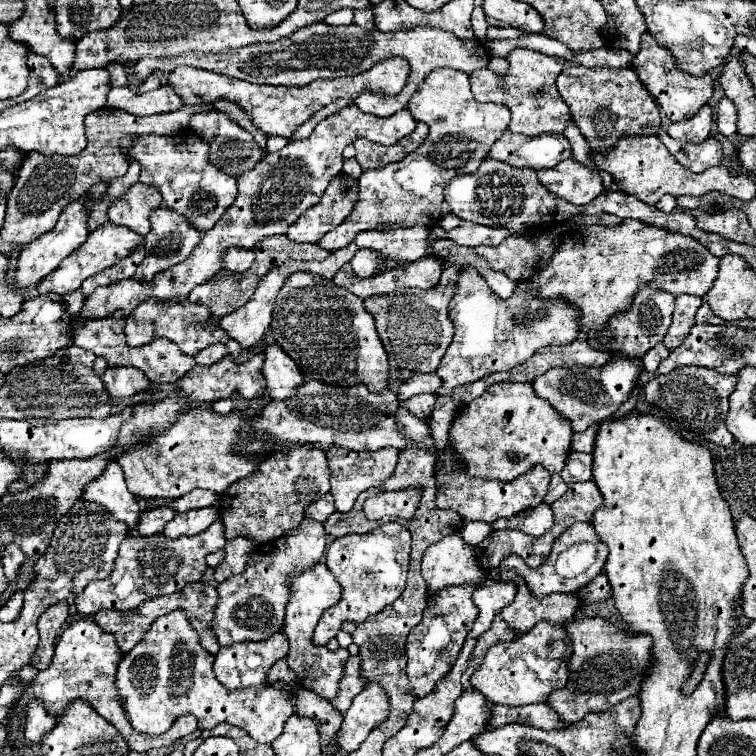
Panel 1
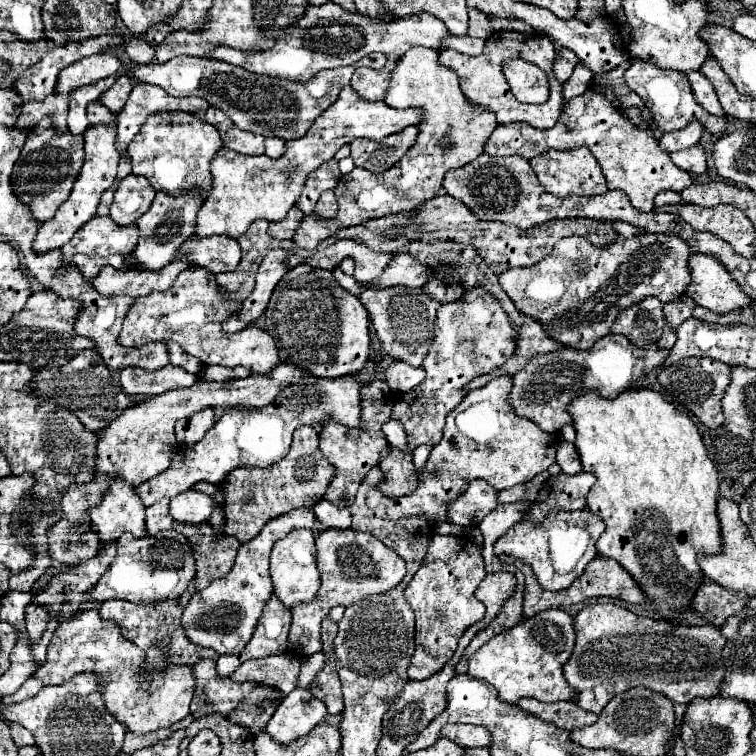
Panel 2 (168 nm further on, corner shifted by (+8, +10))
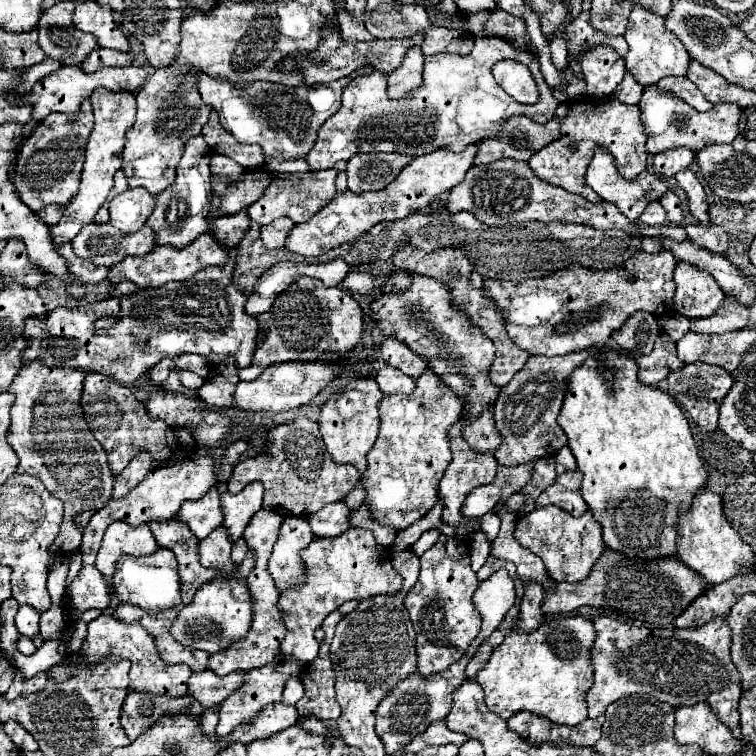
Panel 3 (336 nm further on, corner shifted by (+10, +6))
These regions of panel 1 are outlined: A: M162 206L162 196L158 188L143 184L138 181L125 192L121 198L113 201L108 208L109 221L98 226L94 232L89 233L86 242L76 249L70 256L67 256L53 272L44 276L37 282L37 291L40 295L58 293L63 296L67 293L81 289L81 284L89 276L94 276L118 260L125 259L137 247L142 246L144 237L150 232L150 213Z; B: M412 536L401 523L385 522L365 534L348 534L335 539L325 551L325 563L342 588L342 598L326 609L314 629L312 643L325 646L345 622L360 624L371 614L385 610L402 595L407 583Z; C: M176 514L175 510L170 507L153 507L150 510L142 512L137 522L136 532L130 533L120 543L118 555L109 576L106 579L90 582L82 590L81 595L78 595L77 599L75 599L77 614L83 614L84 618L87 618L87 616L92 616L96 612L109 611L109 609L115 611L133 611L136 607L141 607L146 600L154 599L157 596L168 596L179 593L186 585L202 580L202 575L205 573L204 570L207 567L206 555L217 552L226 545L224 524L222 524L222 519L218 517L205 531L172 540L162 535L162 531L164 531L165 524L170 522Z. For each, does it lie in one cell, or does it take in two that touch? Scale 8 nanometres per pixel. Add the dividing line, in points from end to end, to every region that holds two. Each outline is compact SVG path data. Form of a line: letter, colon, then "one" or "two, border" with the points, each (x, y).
A: two, border (109, 221), (124, 225), (143, 237)
B: one
C: two, border (134, 533), (141, 535), (161, 533)

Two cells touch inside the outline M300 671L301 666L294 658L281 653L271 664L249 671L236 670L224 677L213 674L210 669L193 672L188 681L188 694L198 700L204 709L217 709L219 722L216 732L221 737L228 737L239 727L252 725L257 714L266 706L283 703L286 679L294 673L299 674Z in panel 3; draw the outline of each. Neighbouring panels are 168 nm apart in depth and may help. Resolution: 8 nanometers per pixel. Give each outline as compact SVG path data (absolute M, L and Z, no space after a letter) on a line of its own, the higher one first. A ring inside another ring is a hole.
M282 653L271 664L249 670L244 686L236 690L235 693L232 693L217 706L219 714L219 722L216 726L217 734L221 737L228 737L239 727L252 725L254 719L257 718L257 714L260 714L266 706L283 703L283 689L286 679L294 673L299 674L300 671L301 666L298 662Z
M210 669L193 672L188 681L188 694L198 700L204 709L217 709L224 699L244 686L248 672L236 670L224 677L213 674Z

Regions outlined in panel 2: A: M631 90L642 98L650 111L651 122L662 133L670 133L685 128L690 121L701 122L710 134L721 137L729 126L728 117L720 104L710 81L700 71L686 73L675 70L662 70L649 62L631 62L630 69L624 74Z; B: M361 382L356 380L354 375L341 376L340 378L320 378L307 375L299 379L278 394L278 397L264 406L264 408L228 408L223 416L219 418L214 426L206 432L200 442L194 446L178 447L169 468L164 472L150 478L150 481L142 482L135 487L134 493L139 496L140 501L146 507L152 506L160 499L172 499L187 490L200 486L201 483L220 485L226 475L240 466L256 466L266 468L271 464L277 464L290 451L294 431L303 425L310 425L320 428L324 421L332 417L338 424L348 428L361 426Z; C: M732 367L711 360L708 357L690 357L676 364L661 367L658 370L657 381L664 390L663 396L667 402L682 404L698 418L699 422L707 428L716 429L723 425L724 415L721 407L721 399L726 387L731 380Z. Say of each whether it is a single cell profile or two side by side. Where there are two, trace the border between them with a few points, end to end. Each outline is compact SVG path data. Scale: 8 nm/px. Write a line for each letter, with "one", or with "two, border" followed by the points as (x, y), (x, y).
A: two, border (685, 73), (695, 99), (713, 115), (724, 115)
B: one
C: one

